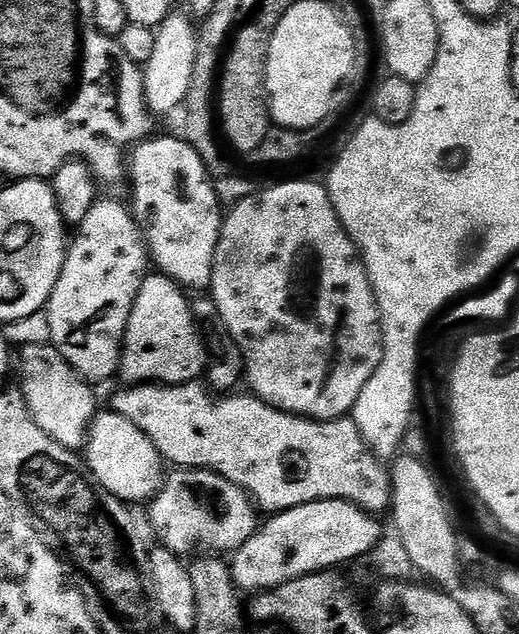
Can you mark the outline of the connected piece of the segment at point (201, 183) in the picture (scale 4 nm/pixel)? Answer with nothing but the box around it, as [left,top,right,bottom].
[127,136,223,292]

